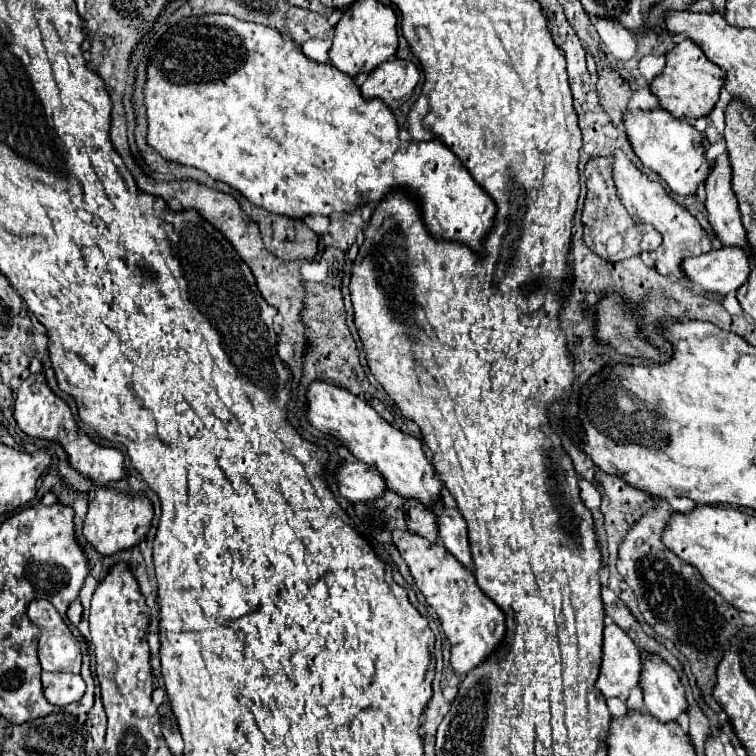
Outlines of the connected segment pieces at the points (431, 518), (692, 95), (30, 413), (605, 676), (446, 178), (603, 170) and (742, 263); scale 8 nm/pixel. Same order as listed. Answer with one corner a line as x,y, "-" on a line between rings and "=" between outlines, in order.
407,500
405,502
407,508
407,528
431,542
435,542
437,536
437,518
433,514
433,510
429,510
427,506
421,506
421,502
417,500
=
683,40
665,54
665,68
657,78
653,78
649,88
653,96
657,96
659,108
667,110
675,118
693,120
707,116
713,110
715,102
719,100
719,90
723,88
723,82
725,72
717,64
709,62
703,50
697,48
693,40
=
43,372
31,374
21,382
21,386
17,388
17,396
15,396
13,416
17,420
17,426
27,436
59,442
63,446
63,450
67,452
71,466
77,472
81,472
85,478
91,478
99,484
109,484
109,482
117,482
123,478
123,454
121,454
121,450
117,450
113,446
95,444
85,432
81,432
77,422
73,420
71,408
67,406
65,400
61,400
59,396
55,396
51,392
=
607,624
603,632
603,658
595,688
605,696
627,700
629,692
639,684
641,652
635,642
617,626
=
231,14
189,16
189,18
179,20
161,36
161,40
151,50
149,62
147,62
147,82
143,86
143,92
145,92
145,108
147,108
147,122
149,122
147,144
151,148
155,148
163,158
167,158
171,162
177,162
183,166
195,166
195,168
207,172
211,178
229,184
231,188
239,190
251,204
257,204
259,208
269,210
271,214
281,214
281,216
289,216
289,218
303,218
307,214
323,214
323,216
331,216
335,212
345,214
345,212
359,208
361,204
377,204
383,200
383,196
389,190
401,186
401,188
411,190
419,198
423,222
425,222
429,234
439,240
457,240
457,242
463,242
463,244
471,246
473,250
477,250
483,244
485,234
493,226
493,218
495,218
493,200
489,200
485,196
485,190
481,190
481,186
477,182
473,182
471,174
465,172
465,166
461,164
461,160
449,148
445,148
443,142
439,142
439,140
401,142
397,122
395,122
391,110
381,100
365,100
361,96
359,86
355,84
355,80
351,76
341,74
331,64
319,64
319,62
309,60
295,42
283,40
283,36
277,30
267,28
263,24
243,22
243,20
233,18
=
607,156
591,158
585,164
585,180
587,180
587,198
583,206
583,242
589,250
593,250
603,260
625,260
631,256
639,256
641,252
655,250
661,244
661,234
649,224
635,224
617,196
617,188
613,182
613,160
=
723,246
709,254
687,258
683,262
685,274
711,294
727,294
745,284
751,274
749,252
739,246

